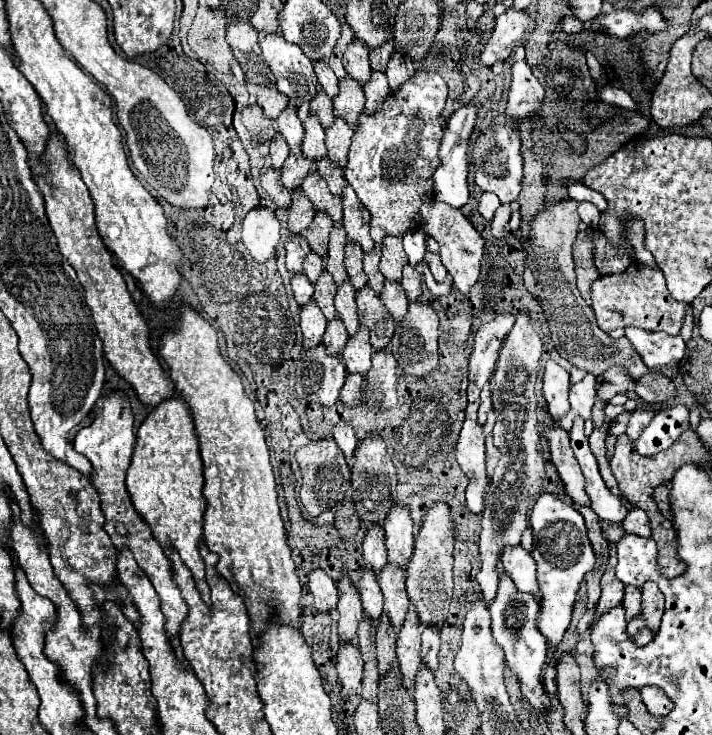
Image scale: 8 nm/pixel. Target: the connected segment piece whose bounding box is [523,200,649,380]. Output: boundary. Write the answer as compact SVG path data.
M565 200L553 206L545 206L545 210L541 210L535 216L531 224L533 232L529 240L523 244L527 252L525 272L523 272L525 288L539 300L545 312L555 348L565 360L569 360L577 368L585 368L593 376L601 376L601 372L609 370L611 366L621 366L629 372L633 380L637 380L641 374L647 374L649 368L631 350L631 344L625 336L621 340L613 340L597 326L593 310L585 304L575 284L575 272L573 272L575 264L573 264L571 246L579 234L579 224L581 224L577 206L579 202Z

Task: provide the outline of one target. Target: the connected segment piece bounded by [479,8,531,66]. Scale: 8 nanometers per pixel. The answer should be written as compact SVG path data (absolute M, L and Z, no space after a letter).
M507 8L497 20L491 40L479 56L479 62L485 66L493 66L497 60L509 58L513 48L521 44L531 26L531 14L527 10Z

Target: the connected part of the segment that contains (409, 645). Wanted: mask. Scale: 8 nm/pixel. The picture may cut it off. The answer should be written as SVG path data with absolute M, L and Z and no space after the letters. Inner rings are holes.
M409 608L405 624L397 638L397 660L399 660L399 668L403 674L405 690L409 690L409 692L413 690L413 684L417 678L417 668L421 666L419 644L421 644L419 618L417 618L417 612L413 608Z

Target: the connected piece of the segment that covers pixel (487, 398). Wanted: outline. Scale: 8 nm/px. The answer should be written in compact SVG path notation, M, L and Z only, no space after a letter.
M489 384L483 388L481 392L481 408L479 408L479 422L485 424L487 422L487 412L491 408L491 394L489 394Z

